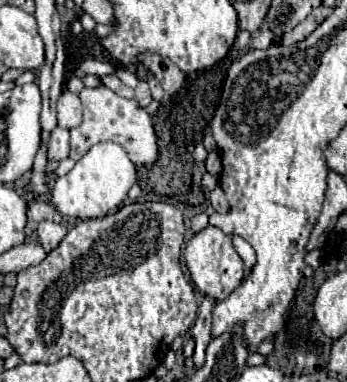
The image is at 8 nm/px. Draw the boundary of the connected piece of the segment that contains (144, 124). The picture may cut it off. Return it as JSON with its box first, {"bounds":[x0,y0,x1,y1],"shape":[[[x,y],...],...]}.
{"bounds":[70,86,158,164],"shape":[[[96,86],[96,88],[84,88],[80,94],[82,100],[82,108],[84,108],[84,120],[80,126],[70,130],[70,158],[72,160],[80,160],[94,144],[98,142],[116,142],[120,144],[130,160],[134,164],[154,164],[158,160],[158,138],[152,126],[152,118],[150,114],[136,102],[136,100],[128,100],[118,96],[116,92],[112,92],[110,88]]]}

